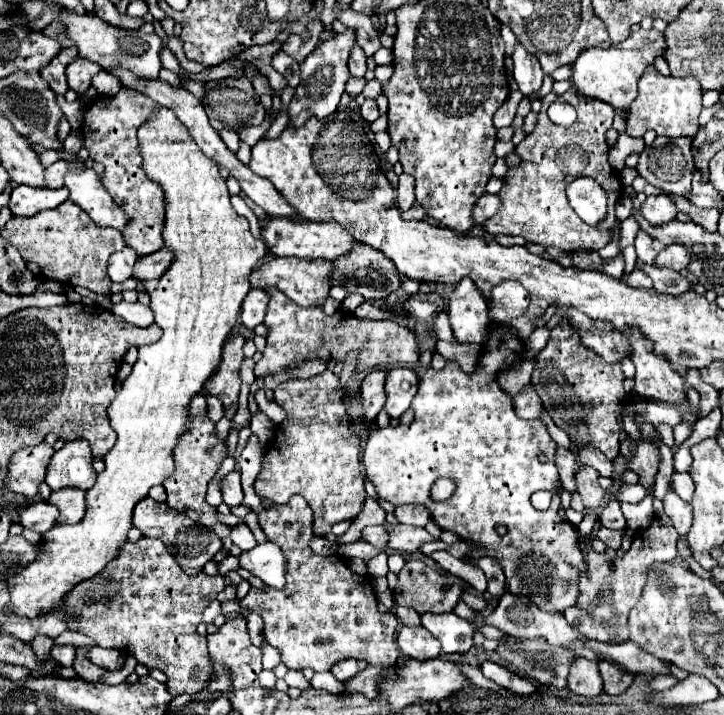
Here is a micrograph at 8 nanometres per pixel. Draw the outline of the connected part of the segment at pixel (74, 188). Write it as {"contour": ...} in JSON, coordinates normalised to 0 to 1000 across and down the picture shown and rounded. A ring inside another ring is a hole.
{"contour":[[[112,235],[109,241],[95,241],[90,260],[95,263],[95,277],[109,285],[137,316],[153,316],[170,322],[175,313],[173,297],[153,280],[151,269],[142,263],[134,241],[126,235]]]}

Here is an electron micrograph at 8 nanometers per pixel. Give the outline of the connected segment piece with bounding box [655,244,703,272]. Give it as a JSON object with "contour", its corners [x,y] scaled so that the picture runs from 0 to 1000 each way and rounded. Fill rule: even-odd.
{"contour":[[[927,341],[916,352],[910,352],[905,369],[938,380],[938,378],[949,375],[949,369],[954,369],[954,358],[965,358],[965,352],[971,352],[971,347],[965,347],[965,341],[960,341],[960,347],[943,347],[941,341]]]}

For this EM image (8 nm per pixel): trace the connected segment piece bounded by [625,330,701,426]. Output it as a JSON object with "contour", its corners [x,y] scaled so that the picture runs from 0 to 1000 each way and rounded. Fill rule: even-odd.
{"contour":[[[872,462],[863,467],[863,473],[869,476],[872,487],[874,487],[874,495],[872,495],[872,503],[880,515],[880,523],[877,523],[877,548],[888,557],[902,557],[902,559],[913,559],[913,562],[927,562],[938,571],[941,576],[941,590],[949,590],[949,593],[960,593],[965,585],[968,585],[968,571],[965,568],[954,568],[949,562],[949,554],[946,554],[946,531],[941,523],[935,523],[927,509],[921,509],[921,503],[916,503],[913,498],[905,498],[902,492],[902,484],[899,478],[885,470],[883,462]]]}

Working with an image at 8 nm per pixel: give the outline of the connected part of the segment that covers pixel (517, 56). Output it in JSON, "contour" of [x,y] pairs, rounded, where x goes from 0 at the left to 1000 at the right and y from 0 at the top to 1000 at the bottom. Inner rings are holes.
{"contour":[[[720,62],[709,73],[709,109],[722,129],[722,134],[736,134],[744,129],[750,115],[750,98],[736,76],[731,76]]]}

